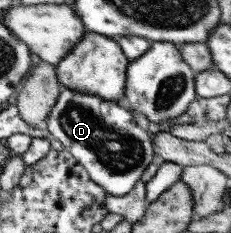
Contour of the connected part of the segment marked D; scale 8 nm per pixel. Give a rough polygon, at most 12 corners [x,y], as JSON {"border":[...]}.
{"border":[[60,85],[45,128],[106,195],[130,192],[151,136],[121,103]]}

